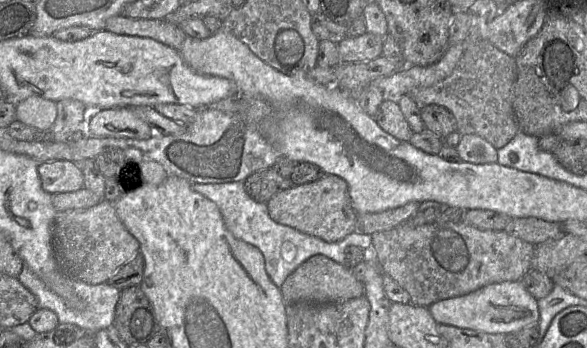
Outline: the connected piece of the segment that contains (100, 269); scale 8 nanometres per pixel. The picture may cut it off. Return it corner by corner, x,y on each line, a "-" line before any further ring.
101,200
85,209
57,212
53,225
53,247
62,271
89,284
106,283
123,265
140,255
137,239
117,216
113,203

